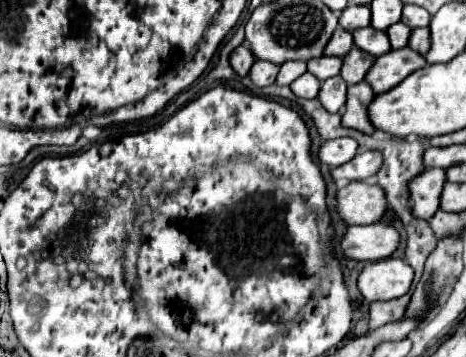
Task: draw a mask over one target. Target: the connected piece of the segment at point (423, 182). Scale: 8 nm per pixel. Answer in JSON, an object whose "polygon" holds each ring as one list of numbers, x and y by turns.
{"polygon":[[427,169,425,173,421,173,421,177,413,179,413,185,409,187,411,187,411,205,415,217,429,221,437,213,445,183,447,183,445,169]]}

